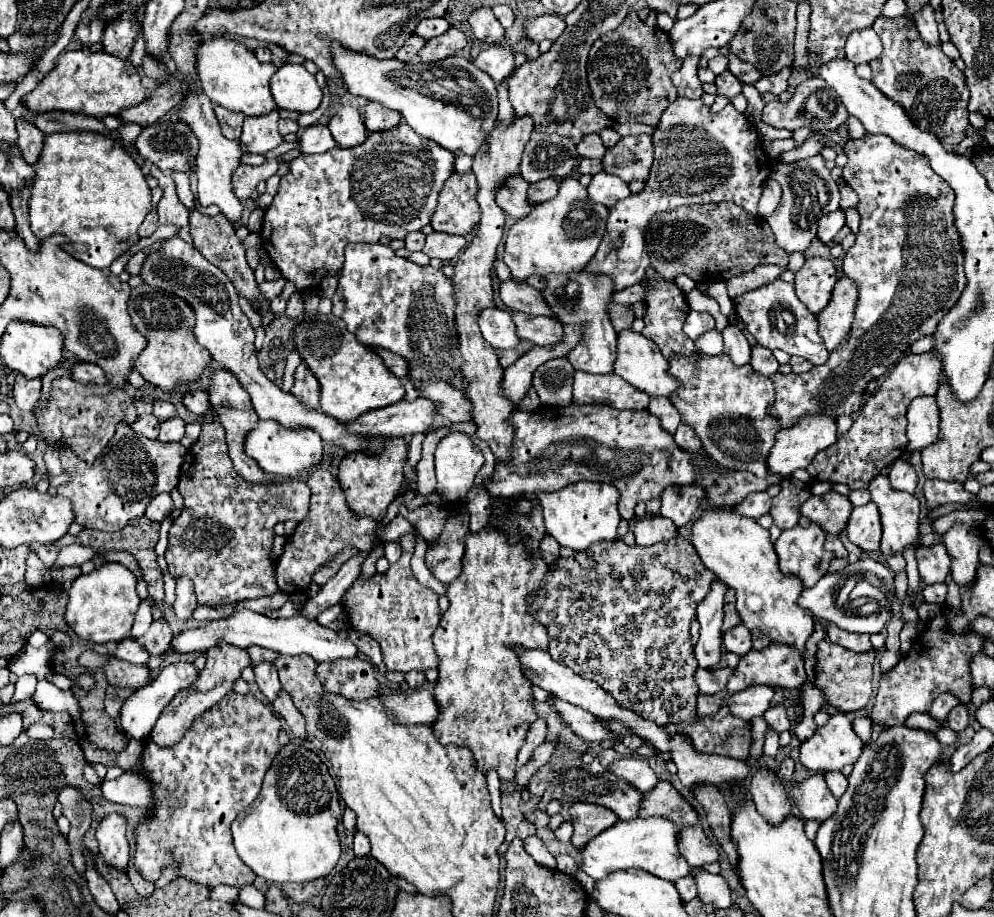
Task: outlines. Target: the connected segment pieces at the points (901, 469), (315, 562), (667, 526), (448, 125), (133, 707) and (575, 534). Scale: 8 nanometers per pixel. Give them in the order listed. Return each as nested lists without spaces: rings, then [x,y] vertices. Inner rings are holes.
[[[898,459],[898,461],[894,461],[894,463],[890,465],[888,477],[890,477],[890,483],[892,483],[894,489],[906,491],[906,493],[914,493],[916,483],[918,483],[914,467],[912,467],[910,463],[902,461],[902,459]]]
[[[314,469],[308,477],[308,487],[312,491],[310,511],[298,523],[296,531],[288,537],[284,545],[284,553],[278,557],[278,565],[276,565],[278,587],[288,595],[304,591],[312,583],[312,575],[322,565],[330,563],[330,559],[334,559],[334,555],[338,555],[338,551],[342,551],[346,545],[352,545],[358,551],[368,553],[374,545],[374,531],[378,531],[378,523],[374,519],[356,517],[348,509],[346,497],[338,481],[328,471]]]
[[[660,515],[642,519],[634,525],[636,545],[642,545],[642,547],[650,547],[654,543],[664,543],[664,541],[672,539],[676,533],[678,533],[678,529],[674,527],[674,523],[670,523],[670,519],[664,519]]]
[[[338,43],[332,45],[332,57],[334,57],[334,67],[342,75],[342,81],[352,95],[360,95],[368,101],[376,101],[384,107],[398,111],[402,115],[402,121],[408,123],[420,137],[436,141],[438,145],[442,145],[444,149],[448,149],[452,153],[466,153],[470,157],[488,151],[486,139],[488,139],[490,131],[494,129],[496,115],[498,115],[496,83],[486,73],[478,71],[478,67],[474,67],[474,63],[470,59],[462,59],[460,55],[454,55],[444,61],[426,63],[426,65],[424,63],[406,63],[406,61],[398,61],[398,59],[380,61],[380,59],[338,47]]]
[[[176,661],[176,663],[170,663],[168,667],[164,667],[158,673],[158,677],[152,679],[152,683],[148,683],[146,687],[140,687],[138,691],[134,691],[134,695],[124,701],[124,705],[120,710],[122,711],[120,725],[122,725],[122,731],[126,733],[126,737],[130,737],[130,739],[146,739],[148,733],[152,731],[154,723],[158,721],[162,709],[170,703],[170,699],[176,695],[176,691],[190,687],[192,681],[196,679],[196,675],[198,675],[198,669],[192,663]]]
[[[582,481],[568,485],[556,493],[538,493],[538,501],[544,513],[546,531],[562,545],[574,551],[584,551],[592,543],[598,541],[612,541],[616,539],[616,529],[620,523],[618,513],[618,499],[620,491],[610,483],[592,483]]]

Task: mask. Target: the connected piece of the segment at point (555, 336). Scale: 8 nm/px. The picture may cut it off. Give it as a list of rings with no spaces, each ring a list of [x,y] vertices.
[[[524,313],[512,315],[516,323],[516,333],[534,345],[554,345],[562,339],[562,323],[552,317],[530,317]]]

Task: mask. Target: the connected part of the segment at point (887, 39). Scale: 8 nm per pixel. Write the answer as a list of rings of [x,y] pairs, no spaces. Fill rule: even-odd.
[[[878,17],[872,27],[884,45],[882,55],[870,63],[874,85],[886,97],[900,103],[920,129],[932,131],[944,145],[956,147],[966,137],[966,127],[970,125],[966,109],[968,87],[964,73],[942,53],[940,45],[926,47],[918,29],[912,27],[906,19]]]

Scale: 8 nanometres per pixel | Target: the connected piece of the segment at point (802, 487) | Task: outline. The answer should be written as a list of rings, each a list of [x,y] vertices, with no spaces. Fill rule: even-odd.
[[[784,477],[780,483],[780,493],[772,497],[770,515],[774,525],[780,529],[794,527],[800,519],[800,505],[810,497],[810,485],[794,477]]]

